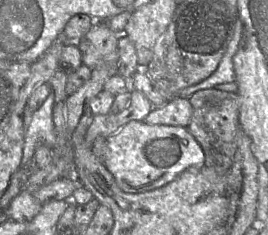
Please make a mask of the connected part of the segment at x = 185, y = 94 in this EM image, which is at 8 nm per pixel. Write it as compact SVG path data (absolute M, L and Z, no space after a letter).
M239 16L235 26L234 35L214 73L205 80L195 85L181 89L180 91L178 91L177 96L179 98L188 99L197 91L205 90L207 88L213 88L214 86L222 83L235 82L236 74L234 71L233 59L236 52L238 51L241 37L242 37L242 22Z

